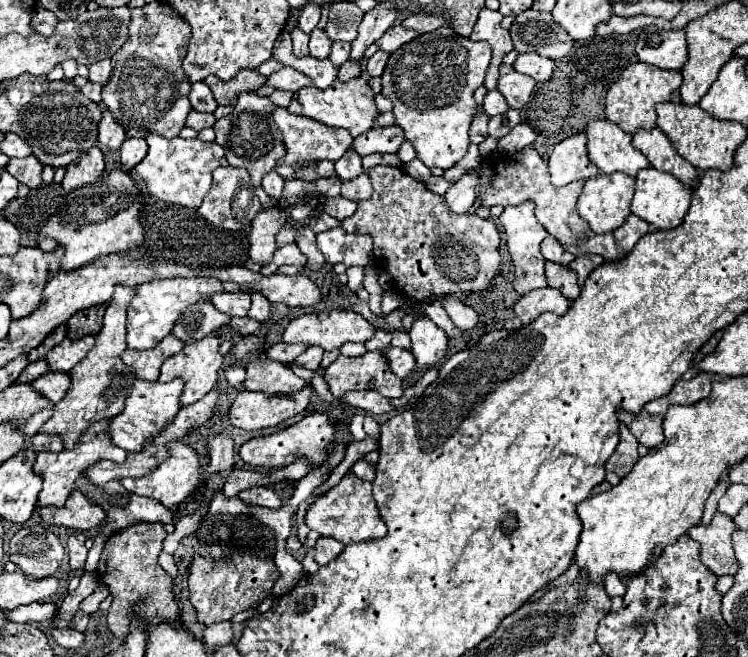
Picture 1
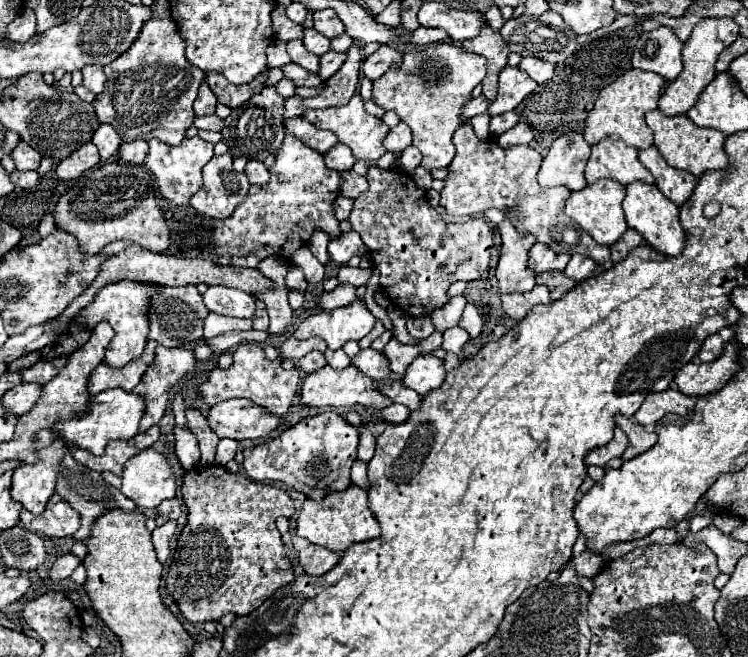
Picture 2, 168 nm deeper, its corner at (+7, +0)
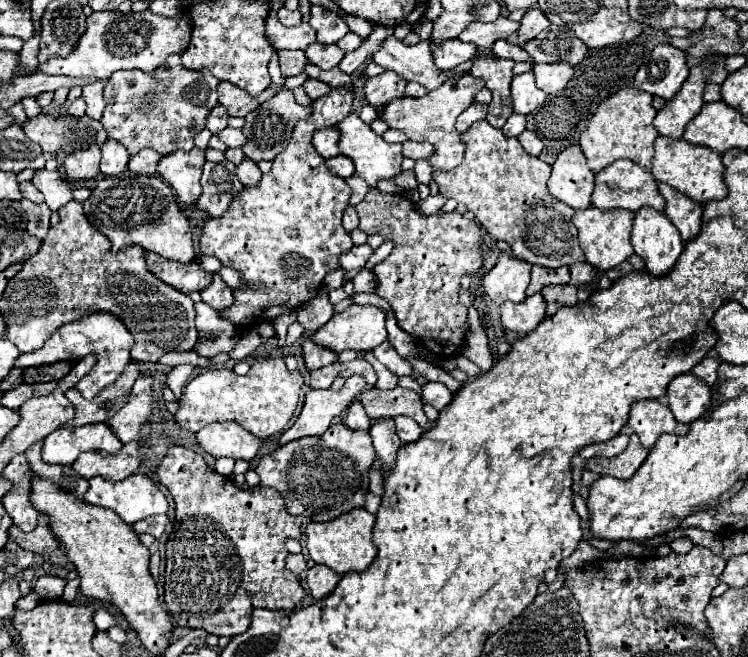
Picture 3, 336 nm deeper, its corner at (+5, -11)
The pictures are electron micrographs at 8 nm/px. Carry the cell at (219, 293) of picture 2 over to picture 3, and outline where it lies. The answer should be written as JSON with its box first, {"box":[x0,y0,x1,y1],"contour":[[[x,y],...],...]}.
{"box":[202,273,234,313],"contour":[[[216,273],[212,285],[204,289],[202,301],[220,313],[220,311],[226,311],[234,303],[234,293],[232,293],[232,289]]]}

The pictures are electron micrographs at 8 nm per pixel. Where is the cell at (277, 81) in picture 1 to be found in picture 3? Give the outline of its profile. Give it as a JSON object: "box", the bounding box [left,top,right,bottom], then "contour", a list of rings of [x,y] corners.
{"box":[302,79,330,101],"contour":[[[306,79],[306,83],[304,83],[302,87],[304,87],[304,91],[308,93],[308,97],[310,97],[312,101],[324,97],[324,95],[330,91],[330,87],[328,87],[326,83],[320,83],[320,81],[316,81],[316,79]]]}

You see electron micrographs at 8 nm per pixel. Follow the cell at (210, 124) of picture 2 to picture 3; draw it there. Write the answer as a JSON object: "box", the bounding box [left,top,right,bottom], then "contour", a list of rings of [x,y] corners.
{"box":[218,127,246,147],"contour":[[[232,127],[222,129],[222,131],[218,133],[218,137],[220,137],[220,141],[224,141],[228,147],[240,147],[240,145],[246,141],[244,135],[242,135],[242,131],[240,131],[240,129],[232,129]]]}

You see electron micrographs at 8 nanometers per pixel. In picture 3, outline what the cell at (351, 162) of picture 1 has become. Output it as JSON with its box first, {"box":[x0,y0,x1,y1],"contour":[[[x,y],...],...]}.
{"box":[326,155,354,179],"contour":[[[338,155],[338,157],[328,159],[328,161],[326,161],[326,167],[328,167],[334,175],[338,175],[338,177],[342,177],[342,179],[348,179],[348,177],[354,175],[354,163],[352,163],[352,159],[348,159],[348,157],[344,157],[344,155]]]}

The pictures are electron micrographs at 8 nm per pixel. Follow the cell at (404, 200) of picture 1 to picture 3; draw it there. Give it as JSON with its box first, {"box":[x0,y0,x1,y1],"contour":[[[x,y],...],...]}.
{"box":[356,189,484,357],"contour":[[[370,189],[364,201],[356,207],[360,225],[358,229],[366,235],[382,235],[384,239],[394,243],[394,251],[374,267],[374,275],[378,279],[376,295],[386,299],[394,313],[398,325],[420,339],[434,355],[438,357],[452,357],[456,349],[464,342],[467,333],[468,308],[459,302],[458,290],[460,279],[466,273],[478,273],[484,265],[484,251],[482,251],[482,229],[474,221],[466,221],[460,213],[434,213],[422,215],[416,205],[406,199],[404,195],[382,193],[378,189]]]}

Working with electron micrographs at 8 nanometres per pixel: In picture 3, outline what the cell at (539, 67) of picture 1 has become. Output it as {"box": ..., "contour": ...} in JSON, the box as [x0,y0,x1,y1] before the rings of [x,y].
{"box":[534,63,572,93],"contour":[[[552,63],[552,65],[534,65],[534,77],[536,85],[544,93],[556,93],[566,87],[566,83],[572,79],[572,67],[566,63]]]}

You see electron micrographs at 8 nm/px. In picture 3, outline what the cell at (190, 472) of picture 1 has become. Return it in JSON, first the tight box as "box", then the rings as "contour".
{"box":[84,473,168,525],"contour":[[[134,473],[134,475],[126,477],[124,481],[106,481],[102,477],[92,477],[90,479],[90,489],[88,489],[88,493],[86,493],[84,499],[88,503],[92,503],[92,505],[112,509],[128,525],[132,525],[132,523],[136,523],[140,519],[146,519],[150,515],[160,515],[160,513],[166,513],[168,511],[168,499],[166,499],[166,495],[144,473]]]}

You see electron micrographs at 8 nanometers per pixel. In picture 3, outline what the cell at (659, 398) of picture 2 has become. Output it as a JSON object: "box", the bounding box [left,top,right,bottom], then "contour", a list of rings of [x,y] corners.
{"box":[628,401,690,447],"contour":[[[638,401],[630,409],[628,425],[640,437],[644,447],[652,447],[662,433],[686,435],[690,425],[674,419],[672,411],[662,401]]]}

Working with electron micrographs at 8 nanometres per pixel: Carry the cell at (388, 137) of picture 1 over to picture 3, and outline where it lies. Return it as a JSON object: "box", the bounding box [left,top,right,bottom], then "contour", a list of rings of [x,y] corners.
{"box":[404,141,432,159],"contour":[[[404,141],[404,157],[410,159],[426,159],[428,155],[432,155],[432,145],[430,143],[418,143],[418,141]]]}

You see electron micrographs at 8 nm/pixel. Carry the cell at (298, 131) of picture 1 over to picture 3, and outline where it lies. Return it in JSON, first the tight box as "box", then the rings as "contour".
{"box":[312,127,340,159],"contour":[[[336,127],[318,129],[312,135],[312,145],[314,145],[314,149],[318,151],[320,157],[330,159],[330,157],[340,155],[340,151],[338,151],[338,137],[340,137],[340,133],[336,131]]]}

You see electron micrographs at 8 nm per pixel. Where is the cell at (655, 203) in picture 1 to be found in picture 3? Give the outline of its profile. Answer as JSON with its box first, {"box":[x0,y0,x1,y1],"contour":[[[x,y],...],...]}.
{"box":[632,207,684,275],"contour":[[[640,207],[634,213],[632,247],[644,259],[648,273],[662,275],[674,267],[684,251],[684,241],[664,213],[652,207]]]}

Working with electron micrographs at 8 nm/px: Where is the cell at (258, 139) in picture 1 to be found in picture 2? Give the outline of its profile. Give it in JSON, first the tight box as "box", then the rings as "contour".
{"box":[222,86,284,160],"contour":[[[266,86],[260,94],[252,96],[242,108],[234,108],[232,114],[224,120],[226,128],[222,130],[224,142],[228,142],[232,156],[246,156],[248,160],[264,160],[268,154],[274,154],[284,140],[284,98],[276,92],[276,86]]]}

